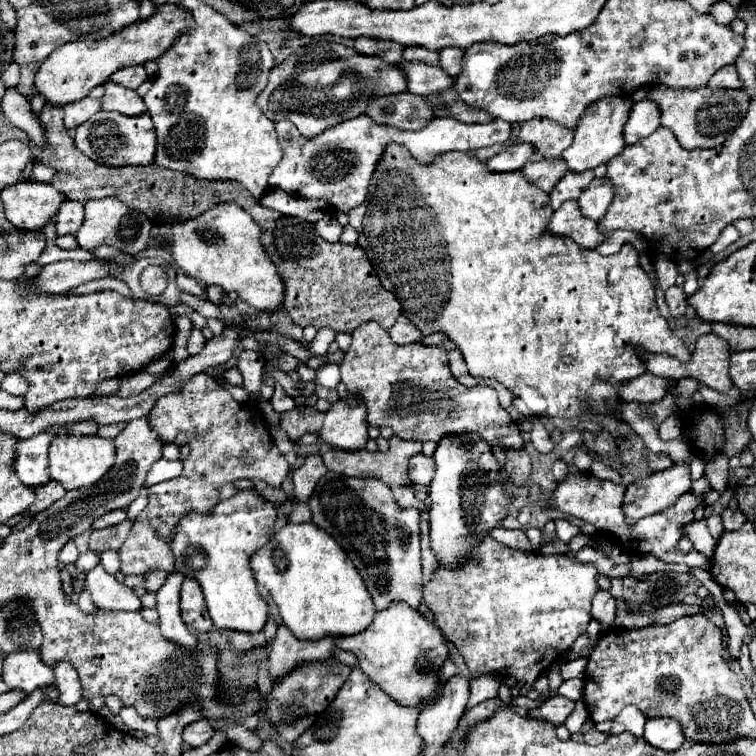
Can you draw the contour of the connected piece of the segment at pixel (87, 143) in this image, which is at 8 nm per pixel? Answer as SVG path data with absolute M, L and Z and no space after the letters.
M100 111L96 113L96 117L88 119L76 129L74 143L84 155L88 155L100 165L110 165L110 167L148 165L154 161L156 133L154 133L154 125L148 113L138 115L138 117L128 117L116 111Z

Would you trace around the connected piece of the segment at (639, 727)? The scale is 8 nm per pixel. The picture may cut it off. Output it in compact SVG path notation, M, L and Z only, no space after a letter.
M628 705L620 711L620 715L612 721L612 727L610 727L610 735L618 735L618 733L632 733L636 737L642 737L644 735L644 725L646 725L646 717L644 713L640 713L640 709Z

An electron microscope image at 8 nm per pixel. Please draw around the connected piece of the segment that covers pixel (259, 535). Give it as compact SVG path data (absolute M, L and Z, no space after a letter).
M238 491L234 497L220 501L210 515L190 513L182 517L172 537L176 571L196 577L202 585L210 617L218 629L262 631L268 621L268 603L256 589L250 567L250 555L266 545L276 521L276 509L254 491Z

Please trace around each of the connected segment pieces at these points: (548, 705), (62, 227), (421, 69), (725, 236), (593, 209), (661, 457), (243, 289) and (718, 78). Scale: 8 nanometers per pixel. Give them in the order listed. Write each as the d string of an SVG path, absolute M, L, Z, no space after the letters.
M554 695L550 699L546 699L542 705L530 709L530 717L538 719L538 721L548 721L552 725L562 725L568 715L574 709L574 701L562 697L562 695Z
M66 199L56 217L56 231L58 235L76 233L84 221L84 205L78 201Z
M400 61L396 65L404 69L404 75L408 81L408 93L414 93L414 95L440 93L454 85L454 79L442 73L440 67L428 67L420 61Z
M728 225L728 227L720 233L718 241L710 247L710 251L712 251L712 253L720 253L720 251L724 251L728 245L736 243L738 239L740 239L740 233L736 231L736 227L734 227L734 225Z
M594 179L578 197L578 207L584 213L584 217L598 221L600 217L604 217L608 205L612 203L612 197L614 197L612 183L604 179Z
M648 451L648 465L650 465L652 471L664 471L664 469L668 469L672 465L672 461L670 461L670 457L666 453L656 455L656 453Z
M220 203L196 219L170 225L154 225L150 233L156 241L170 245L170 255L182 273L202 281L204 285L218 285L224 291L236 291L250 307L274 313L282 309L284 283L260 243L260 227L236 203Z
M726 65L720 71L716 71L712 75L712 79L708 81L708 87L728 87L728 89L742 89L742 81L736 73L734 65Z

